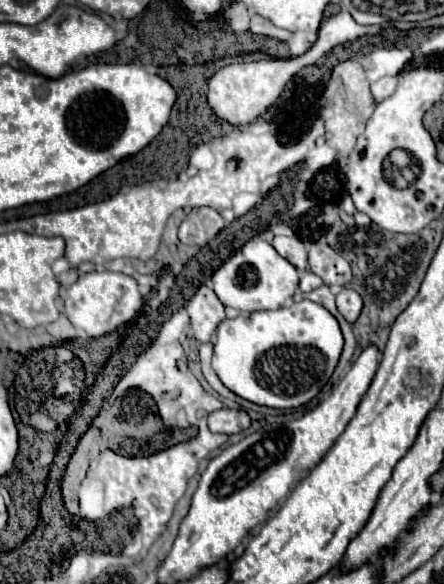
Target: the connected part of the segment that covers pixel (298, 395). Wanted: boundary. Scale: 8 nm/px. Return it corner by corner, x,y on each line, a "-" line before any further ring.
301,300
279,310
257,310
251,314
239,314
237,318
225,318
217,326
217,342
213,344
213,370
219,380
237,396
271,408
297,408
315,398
331,378
343,350
343,334
335,316
323,306

